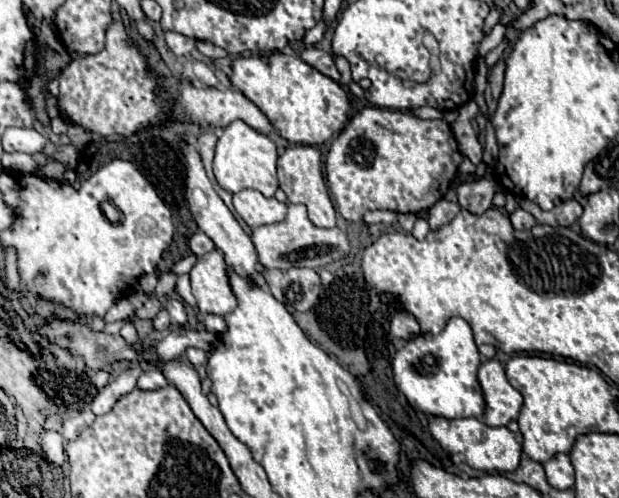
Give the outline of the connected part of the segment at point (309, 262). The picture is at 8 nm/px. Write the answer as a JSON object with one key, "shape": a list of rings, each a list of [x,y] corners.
{"shape":[[[289,203],[289,213],[281,223],[263,225],[263,227],[253,229],[251,239],[259,253],[261,265],[265,265],[267,269],[281,269],[281,271],[293,269],[293,267],[319,269],[333,261],[339,261],[351,253],[351,243],[349,243],[349,237],[345,231],[341,231],[337,227],[333,227],[333,229],[315,227],[307,217],[305,205],[293,205],[293,203]]]}

